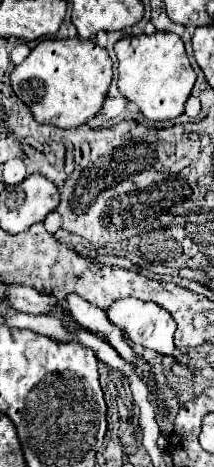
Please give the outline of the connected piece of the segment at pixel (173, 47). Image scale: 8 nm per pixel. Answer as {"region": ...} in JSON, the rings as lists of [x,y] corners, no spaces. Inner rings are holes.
{"region":[[[157,31],[155,35],[125,35],[115,43],[115,53],[119,63],[119,91],[133,101],[149,121],[175,119],[183,113],[183,105],[195,83],[195,71],[179,35],[165,31]]]}

